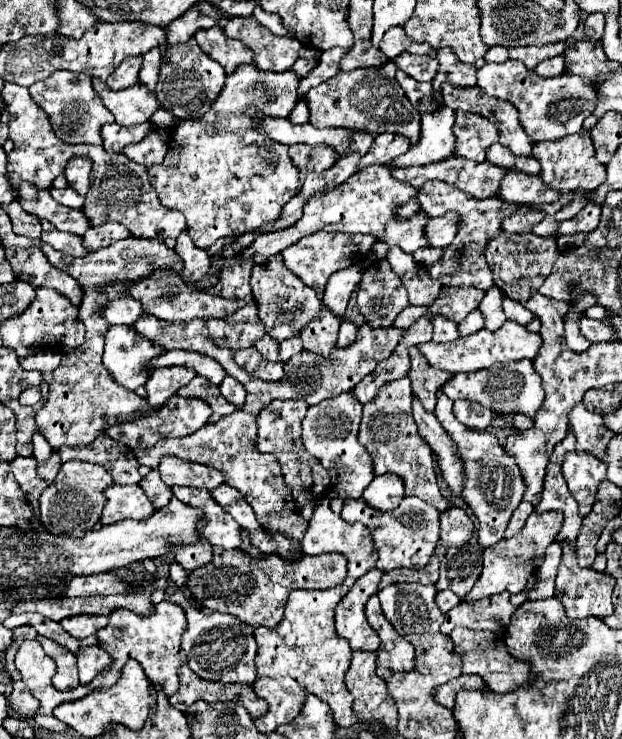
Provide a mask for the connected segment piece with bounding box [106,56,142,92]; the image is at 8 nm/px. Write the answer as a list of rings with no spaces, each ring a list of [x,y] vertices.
[[[140,56],[136,58],[126,58],[106,80],[108,88],[118,92],[118,90],[126,90],[130,86],[134,86],[138,82],[138,70],[140,70]]]

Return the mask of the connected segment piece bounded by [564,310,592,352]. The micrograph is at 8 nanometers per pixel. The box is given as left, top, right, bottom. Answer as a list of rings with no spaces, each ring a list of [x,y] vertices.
[[[574,310],[568,312],[564,338],[566,338],[566,346],[568,346],[570,350],[574,350],[574,352],[586,352],[586,350],[592,346],[592,342],[586,340],[586,338],[580,334],[580,330],[578,330],[578,318],[580,318],[580,316],[578,316]]]

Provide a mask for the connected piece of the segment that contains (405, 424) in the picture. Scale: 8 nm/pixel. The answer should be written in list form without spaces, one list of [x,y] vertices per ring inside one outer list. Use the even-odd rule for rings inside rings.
[[[400,378],[398,382],[382,386],[382,390],[378,390],[378,398],[364,406],[358,442],[368,450],[368,454],[372,454],[374,476],[382,476],[386,472],[398,474],[404,479],[406,496],[416,496],[442,512],[448,508],[448,502],[440,494],[434,452],[416,432],[412,418],[412,398],[414,396],[408,378]]]

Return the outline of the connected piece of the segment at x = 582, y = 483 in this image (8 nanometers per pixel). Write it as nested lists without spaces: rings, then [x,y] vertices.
[[[574,450],[564,456],[562,476],[580,506],[580,516],[588,516],[594,504],[596,488],[606,478],[606,464],[590,452]]]

